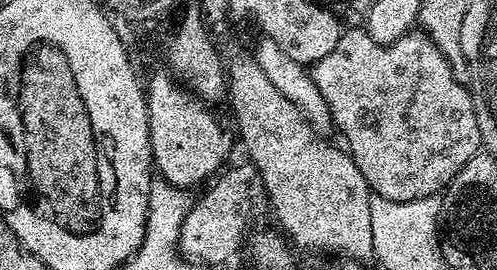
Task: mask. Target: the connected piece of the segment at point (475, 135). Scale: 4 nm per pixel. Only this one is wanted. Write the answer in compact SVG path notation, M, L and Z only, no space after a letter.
M363 26L348 27L341 34L338 45L334 45L334 49L330 53L326 53L326 57L322 57L322 61L311 64L310 74L314 85L318 85L322 97L328 103L335 130L338 129L344 134L344 139L348 142L346 150L351 155L354 165L358 165L362 177L366 177L368 190L373 195L381 195L390 201L414 201L422 197L430 197L443 192L453 177L462 169L462 165L466 165L466 161L470 161L470 157L481 154L480 130L478 129L478 117L474 113L472 92L465 84L463 87L460 84L463 82L452 74L452 66L446 61L446 57L438 49L438 45L434 45L434 41L425 35L423 30L413 29L398 41L386 44L376 43L371 33Z

